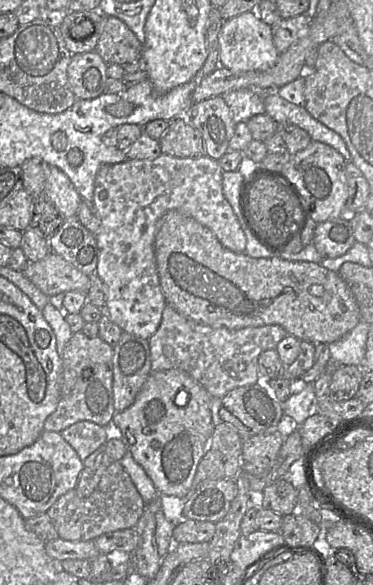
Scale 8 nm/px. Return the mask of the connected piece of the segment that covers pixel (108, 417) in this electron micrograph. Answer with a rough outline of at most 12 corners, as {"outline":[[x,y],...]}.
{"outline":[[74,332],[44,429],[113,422],[113,346]]}

